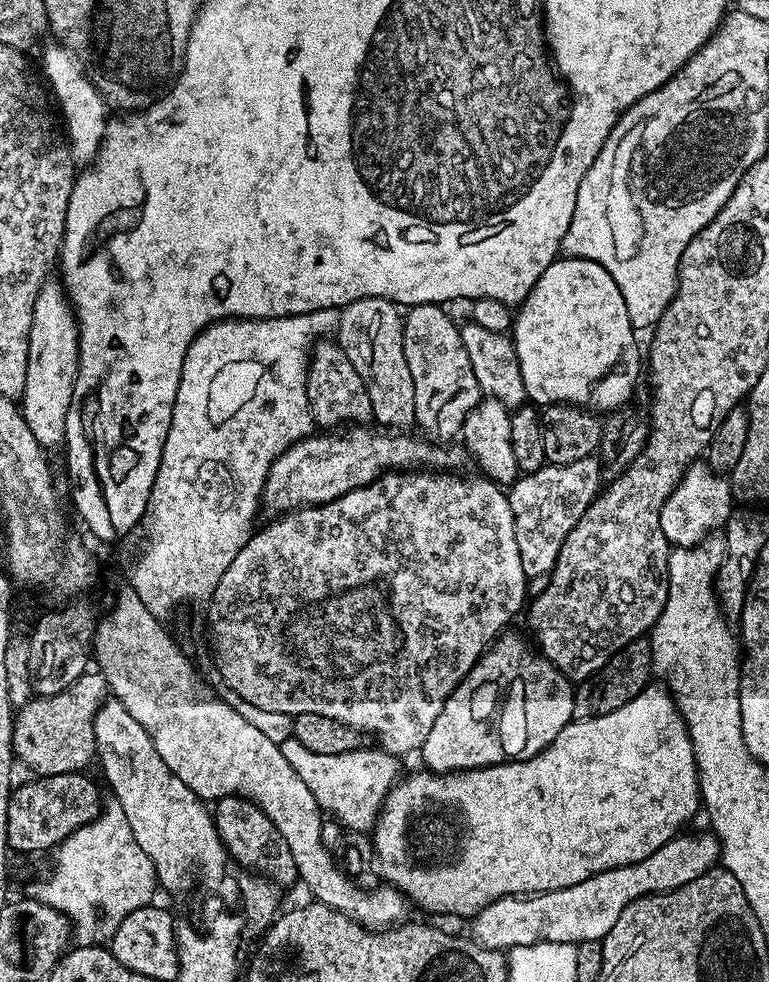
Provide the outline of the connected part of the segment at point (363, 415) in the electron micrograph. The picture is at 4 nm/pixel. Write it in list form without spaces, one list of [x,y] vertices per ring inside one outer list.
[[[335,339],[317,340],[312,346],[308,362],[308,404],[312,408],[312,418],[321,429],[336,430],[341,426],[364,426],[372,420],[370,394],[366,394],[366,386],[354,370],[354,362],[346,358]]]

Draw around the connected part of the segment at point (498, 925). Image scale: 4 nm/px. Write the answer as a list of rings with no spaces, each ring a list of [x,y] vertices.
[[[705,830],[701,836],[684,835],[677,835],[670,842],[666,842],[642,862],[599,872],[590,878],[586,878],[586,882],[580,882],[569,888],[556,888],[553,892],[528,894],[523,898],[496,900],[493,904],[486,905],[481,912],[471,917],[471,939],[484,948],[495,948],[497,950],[507,950],[518,946],[526,946],[527,944],[539,944],[541,940],[574,945],[579,945],[584,940],[603,941],[612,928],[612,920],[609,917],[619,915],[621,907],[639,901],[644,898],[640,896],[646,895],[647,892],[663,894],[672,891],[673,888],[681,888],[683,884],[698,878],[703,872],[709,872],[711,868],[717,867],[722,856],[722,845],[711,831]]]

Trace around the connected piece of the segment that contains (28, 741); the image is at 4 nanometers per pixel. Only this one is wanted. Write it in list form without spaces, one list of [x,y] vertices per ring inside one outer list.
[[[89,670],[78,678],[62,694],[53,696],[36,696],[24,708],[15,713],[12,722],[12,751],[15,759],[20,760],[36,776],[53,776],[67,772],[79,772],[87,769],[87,764],[93,763],[96,756],[94,734],[95,716],[109,695],[108,684],[99,671]]]

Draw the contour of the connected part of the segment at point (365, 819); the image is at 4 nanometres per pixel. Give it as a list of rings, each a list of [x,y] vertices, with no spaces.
[[[293,736],[286,737],[287,739],[281,741],[280,749],[284,753],[286,760],[290,762],[292,766],[294,766],[295,772],[298,774],[300,778],[302,778],[302,782],[306,783],[306,786],[309,786],[311,793],[314,794],[315,800],[318,802],[321,811],[325,813],[330,812],[332,815],[336,816],[342,825],[347,831],[354,832],[367,832],[369,833],[376,825],[376,820],[379,816],[379,812],[381,807],[384,804],[386,797],[388,796],[389,790],[393,787],[396,781],[401,777],[402,771],[400,772],[400,762],[401,759],[397,755],[392,755],[389,752],[385,752],[381,748],[374,748],[374,750],[368,749],[368,746],[360,747],[354,751],[346,751],[342,754],[318,754],[316,752],[311,752],[304,744],[298,742],[298,740]]]

